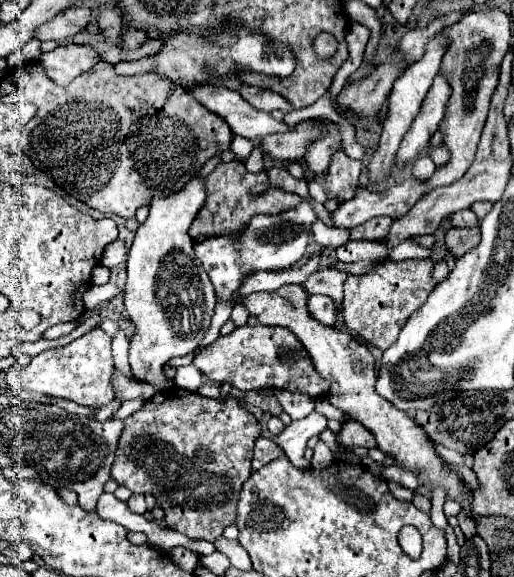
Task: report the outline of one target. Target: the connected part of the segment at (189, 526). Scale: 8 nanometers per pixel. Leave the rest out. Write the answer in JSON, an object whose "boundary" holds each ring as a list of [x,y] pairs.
{"boundary":[[[173,386],[173,390],[161,392],[161,404],[143,404],[141,410],[129,416],[123,424],[125,428],[117,444],[111,478],[133,490],[133,494],[151,492],[157,498],[157,504],[165,510],[171,530],[183,532],[193,540],[213,542],[219,538],[223,528],[235,522],[239,492],[251,474],[251,454],[255,438],[261,432],[257,418],[235,400],[217,402]]]}

